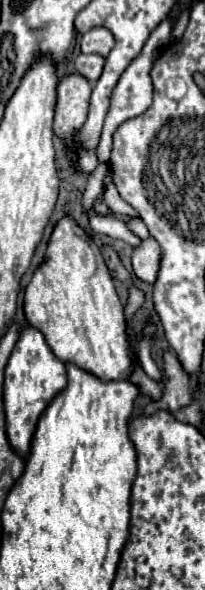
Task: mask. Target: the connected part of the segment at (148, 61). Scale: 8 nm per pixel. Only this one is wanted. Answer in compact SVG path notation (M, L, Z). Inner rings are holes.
M166 17L150 35L148 43L144 45L140 57L136 57L136 61L132 61L132 65L122 73L116 89L112 91L112 101L110 101L110 111L108 117L104 121L104 129L102 129L102 137L100 137L100 145L98 145L98 159L104 163L110 159L110 149L112 149L112 135L118 129L120 123L142 115L150 105L152 105L152 79L150 79L150 69L154 65L154 61L162 55L162 51L170 45L170 31L172 31L172 19Z

